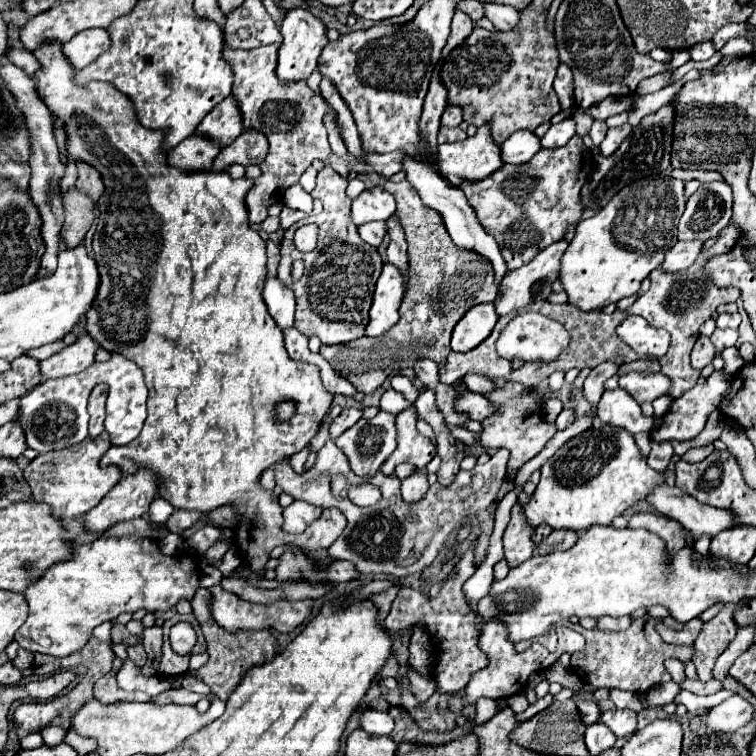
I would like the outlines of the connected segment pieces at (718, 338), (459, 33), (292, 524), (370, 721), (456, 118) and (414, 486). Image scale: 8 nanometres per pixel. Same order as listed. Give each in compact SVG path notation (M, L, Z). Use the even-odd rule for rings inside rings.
M715 329L711 335L711 343L717 351L723 351L727 347L733 347L737 343L737 331L735 329Z
M457 9L455 15L453 15L451 35L449 35L449 41L447 41L447 45L445 45L443 55L447 55L451 49L455 49L455 45L459 45L459 41L463 41L463 37L467 37L467 35L471 33L471 29L473 29L471 17L469 17L467 13L463 13L463 11Z
M293 501L289 507L283 509L285 517L285 529L289 533L303 533L309 523L313 523L321 515L321 509L305 503L305 501Z
M365 711L359 721L361 729L371 735L389 735L393 731L393 717L383 711Z
M449 105L449 107L445 107L445 111L443 111L443 115L441 115L441 125L443 127L457 127L461 121L463 121L463 111L459 109L459 107L455 107L455 105Z
M417 471L415 475L411 475L401 483L401 497L405 503L419 503L425 497L427 489L429 489L427 473Z

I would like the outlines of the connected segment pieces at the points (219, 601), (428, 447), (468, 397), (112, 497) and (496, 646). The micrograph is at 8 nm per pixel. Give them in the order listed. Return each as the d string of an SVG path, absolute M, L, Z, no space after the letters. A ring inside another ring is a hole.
M221 585L209 587L211 593L211 617L219 627L223 627L229 633L235 631L247 631L247 629L275 629L279 633L291 633L295 627L299 627L311 613L313 609L313 599L303 599L303 601L287 601L279 599L269 605L259 605L251 601L243 601L233 593L227 593L221 589Z
M415 407L405 409L397 415L395 425L397 425L397 449L389 455L389 459L381 465L381 471L385 475L393 475L395 467L399 463L411 463L417 469L423 469L433 457L435 457L435 445L417 433L417 411Z
M465 389L465 393L463 393L455 403L457 403L457 407L455 407L457 413L463 413L463 411L465 411L465 413L467 413L471 419L475 419L475 421L483 421L483 419L489 417L491 411L493 411L491 403L489 403L483 395L471 393L469 389Z
M145 469L133 473L131 477L123 475L119 483L101 499L101 503L83 515L83 527L87 533L101 535L121 521L131 521L147 513L155 495L155 477L151 477Z
M487 619L483 621L481 625L481 637L479 637L479 645L481 649L487 653L489 657L489 667L479 671L475 677L471 677L467 689L465 689L465 699L469 705L475 705L475 701L479 697L489 697L489 699L507 699L515 693L521 693L527 685L527 679L531 673L535 671L541 671L541 669L547 669L551 667L561 653L575 653L579 649L585 647L585 641L583 641L583 635L569 629L569 627L555 627L557 631L557 649L555 651L549 651L547 647L543 647L541 643L533 643L527 651L523 653L517 653L513 643L507 641L509 639L509 633L507 633L507 627L503 625L503 621L497 621L497 619Z

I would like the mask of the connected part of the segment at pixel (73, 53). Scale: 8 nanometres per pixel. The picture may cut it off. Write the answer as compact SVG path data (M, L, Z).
M87 29L77 33L69 43L63 45L63 55L69 59L69 65L79 71L95 61L95 57L105 53L109 45L111 41L105 29Z

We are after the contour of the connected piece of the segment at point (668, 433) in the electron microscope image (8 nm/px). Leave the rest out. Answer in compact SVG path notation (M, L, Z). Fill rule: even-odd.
M713 371L713 375L705 383L697 383L695 387L685 391L679 399L671 403L669 411L661 417L657 429L651 431L651 439L661 443L661 441L687 441L687 439L697 437L703 431L709 413L719 407L719 401L727 389L727 381L729 377L723 371Z

